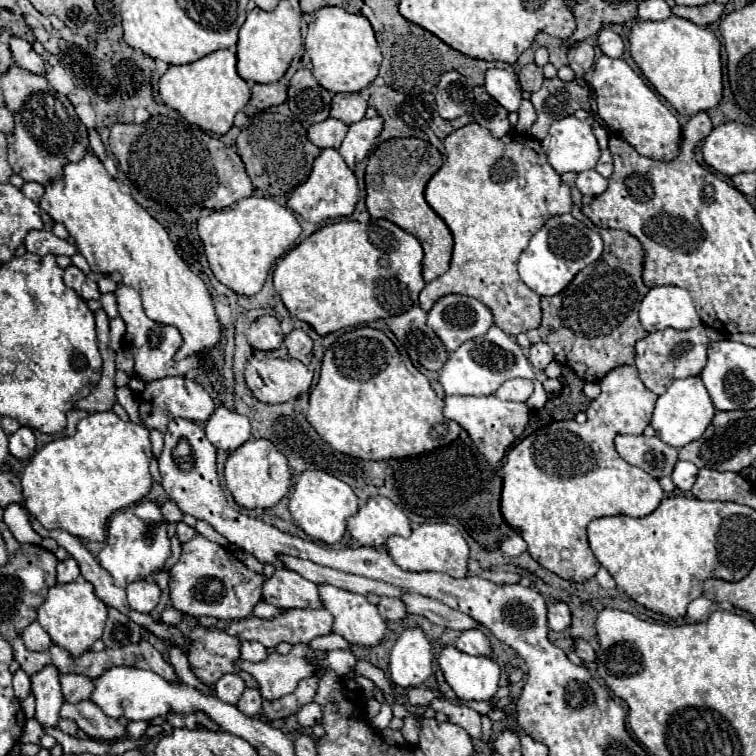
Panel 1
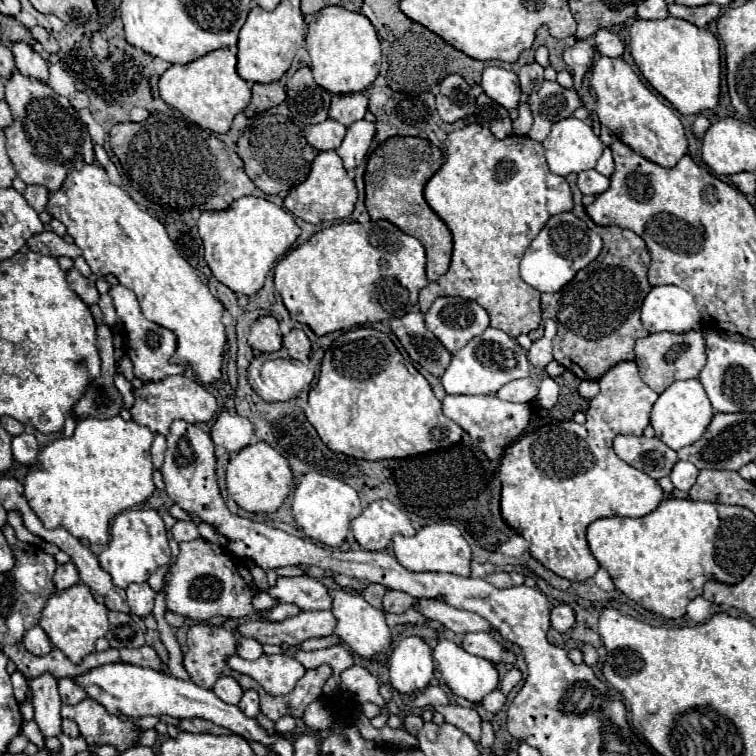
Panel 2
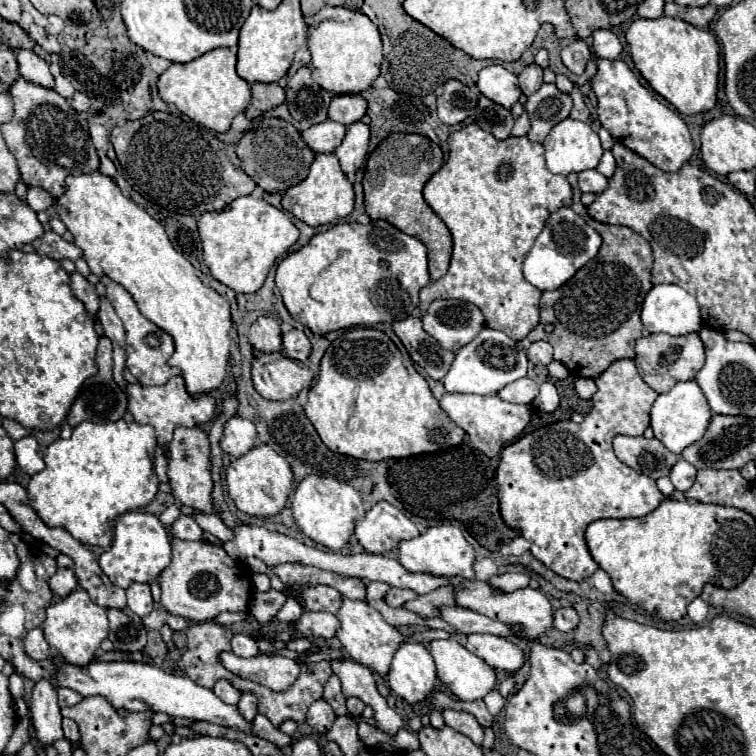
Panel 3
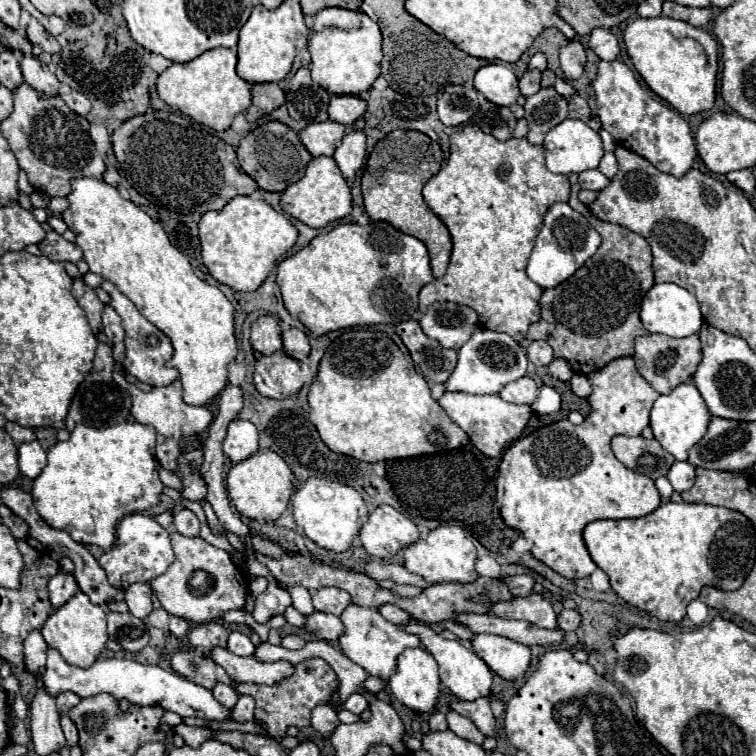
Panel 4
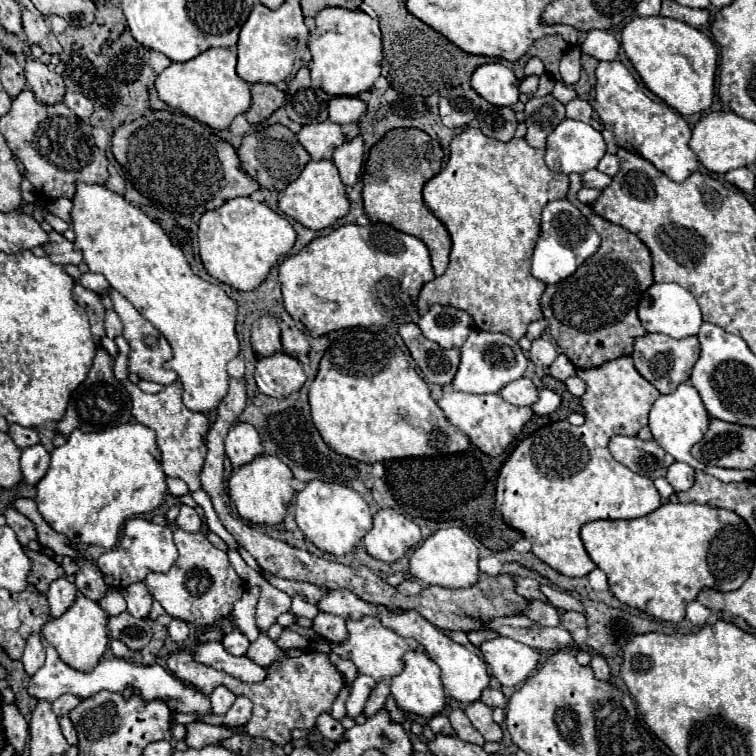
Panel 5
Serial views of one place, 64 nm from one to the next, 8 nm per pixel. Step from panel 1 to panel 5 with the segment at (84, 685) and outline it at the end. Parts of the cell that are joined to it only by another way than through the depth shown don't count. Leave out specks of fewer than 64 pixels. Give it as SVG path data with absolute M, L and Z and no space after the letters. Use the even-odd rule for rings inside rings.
M64 694L58 700L52 702L52 710L56 716L66 716L72 708L76 708L80 704L80 698L76 698L74 694Z

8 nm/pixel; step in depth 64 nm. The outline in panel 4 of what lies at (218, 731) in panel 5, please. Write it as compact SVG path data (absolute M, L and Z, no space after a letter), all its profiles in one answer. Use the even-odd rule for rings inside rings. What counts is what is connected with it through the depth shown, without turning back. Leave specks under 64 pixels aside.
M180 724L180 726L174 726L172 730L174 730L174 734L182 736L188 746L198 746L200 742L212 738L212 730L208 730L208 728L192 728L192 726Z

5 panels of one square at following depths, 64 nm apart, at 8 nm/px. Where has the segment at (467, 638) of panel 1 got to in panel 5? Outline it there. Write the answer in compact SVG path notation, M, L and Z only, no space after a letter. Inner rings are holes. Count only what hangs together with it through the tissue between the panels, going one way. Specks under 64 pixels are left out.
M498 636L482 642L478 648L502 686L516 686L524 682L538 664L538 652L512 638Z

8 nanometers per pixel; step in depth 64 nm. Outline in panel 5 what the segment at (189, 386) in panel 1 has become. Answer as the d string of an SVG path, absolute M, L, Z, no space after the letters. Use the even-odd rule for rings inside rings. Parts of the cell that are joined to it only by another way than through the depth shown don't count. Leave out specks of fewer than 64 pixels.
M118 336L114 342L118 346L118 358L114 362L114 376L128 390L128 394L132 398L132 416L140 424L146 424L146 426L150 426L156 432L156 442L158 442L158 450L160 450L164 472L168 476L180 478L180 480L184 480L188 484L192 498L196 500L196 504L202 506L202 510L206 514L206 524L208 524L210 532L218 534L230 548L236 548L236 540L222 526L222 522L216 516L216 512L212 508L212 502L210 502L208 494L204 494L204 490L200 486L200 478L198 478L198 472L200 472L200 466L204 464L204 454L206 454L204 436L206 436L208 426L210 426L208 416L204 412L192 412L190 408L184 406L184 402L182 402L182 384L178 380L168 384L168 386L164 386L164 390L158 392L158 394L144 394L136 384L132 384L128 380L128 368L126 368L128 366L128 342L122 336Z

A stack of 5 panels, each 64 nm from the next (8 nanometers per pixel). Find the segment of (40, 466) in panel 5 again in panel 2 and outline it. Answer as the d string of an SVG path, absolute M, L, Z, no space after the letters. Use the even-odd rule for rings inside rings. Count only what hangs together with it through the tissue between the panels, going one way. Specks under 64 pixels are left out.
M18 434L12 438L12 452L14 452L14 460L30 466L36 462L38 456L38 442L34 438L34 434Z

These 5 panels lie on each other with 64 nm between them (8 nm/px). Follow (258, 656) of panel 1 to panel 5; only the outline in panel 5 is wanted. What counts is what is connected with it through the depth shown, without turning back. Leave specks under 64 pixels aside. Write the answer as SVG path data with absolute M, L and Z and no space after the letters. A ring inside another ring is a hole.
M234 630L234 632L230 632L230 634L224 636L222 646L224 646L230 654L234 654L234 656L246 656L246 652L248 652L248 648L250 648L250 642L248 642L248 638L246 638L242 632Z

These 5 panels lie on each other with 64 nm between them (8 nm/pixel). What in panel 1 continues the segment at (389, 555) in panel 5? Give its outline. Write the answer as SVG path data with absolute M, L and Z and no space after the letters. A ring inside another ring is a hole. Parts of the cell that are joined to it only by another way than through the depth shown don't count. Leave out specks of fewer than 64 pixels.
M370 498L352 518L346 522L348 532L362 546L382 546L388 536L408 536L410 522L406 514L388 498Z

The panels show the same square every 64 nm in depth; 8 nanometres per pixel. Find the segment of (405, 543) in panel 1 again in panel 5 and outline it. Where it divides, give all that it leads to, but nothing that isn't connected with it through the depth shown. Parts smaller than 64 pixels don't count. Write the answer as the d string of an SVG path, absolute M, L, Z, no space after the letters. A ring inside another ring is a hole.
M442 528L430 534L424 542L420 542L412 552L410 552L410 574L422 580L424 584L430 586L444 586L444 588L468 588L474 586L478 580L476 564L478 564L478 554L476 554L474 539L462 528Z

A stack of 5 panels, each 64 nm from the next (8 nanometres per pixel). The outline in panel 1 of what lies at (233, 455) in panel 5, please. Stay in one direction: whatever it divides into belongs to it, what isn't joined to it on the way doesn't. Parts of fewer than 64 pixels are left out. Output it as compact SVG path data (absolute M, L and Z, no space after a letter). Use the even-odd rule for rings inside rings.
M224 406L216 408L206 420L206 438L220 450L232 452L246 440L250 440L250 422L246 416L232 412Z

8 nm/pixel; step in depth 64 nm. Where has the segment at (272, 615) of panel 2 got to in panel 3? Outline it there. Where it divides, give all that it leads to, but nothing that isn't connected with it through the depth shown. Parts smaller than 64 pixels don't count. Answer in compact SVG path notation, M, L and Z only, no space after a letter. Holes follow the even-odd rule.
M288 598L288 600L286 600L286 604L278 610L276 620L278 620L278 622L284 622L284 624L288 624L288 622L296 622L296 620L300 618L300 614L302 614L302 612L304 612L304 610L302 610L302 606L300 606L296 600Z

